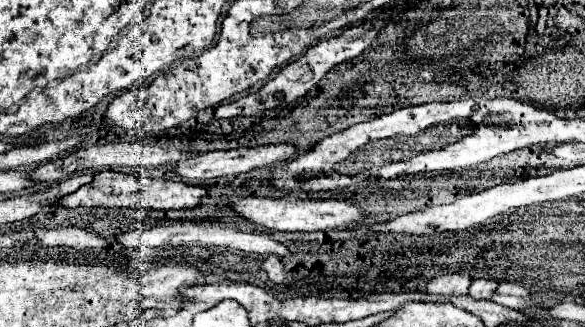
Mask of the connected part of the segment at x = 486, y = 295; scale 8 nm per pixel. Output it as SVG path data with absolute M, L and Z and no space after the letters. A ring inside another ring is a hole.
M475 279L469 287L469 295L473 299L491 299L495 289L499 287L497 281L491 281L491 279Z

